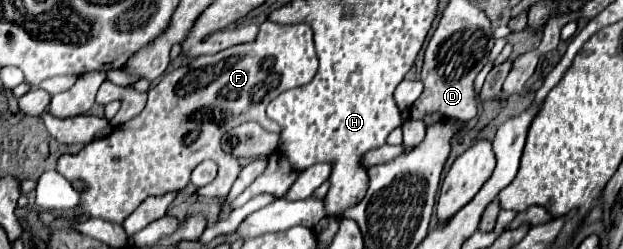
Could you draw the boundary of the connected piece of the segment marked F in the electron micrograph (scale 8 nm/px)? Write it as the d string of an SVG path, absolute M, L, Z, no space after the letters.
M265 21L259 27L259 35L251 43L241 43L219 51L217 55L201 55L191 63L179 65L169 71L155 87L149 89L149 99L145 109L131 121L113 127L107 137L101 137L85 145L79 153L63 153L57 159L57 171L69 181L85 183L85 189L79 191L81 201L75 207L77 215L89 219L105 219L109 223L123 223L139 203L149 195L163 195L165 191L179 191L189 183L189 175L205 159L213 159L219 165L219 197L229 193L233 181L237 179L241 165L233 165L233 157L225 157L219 149L219 139L231 127L257 121L265 131L279 133L279 125L265 115L265 107L277 95L291 87L305 85L313 79L317 71L317 55L313 41L313 31L307 24L277 25Z

